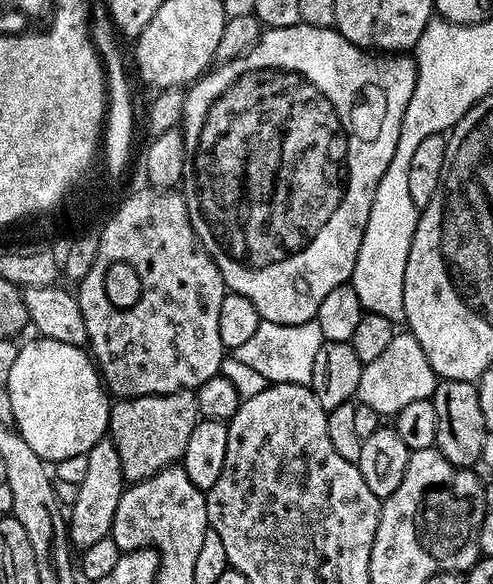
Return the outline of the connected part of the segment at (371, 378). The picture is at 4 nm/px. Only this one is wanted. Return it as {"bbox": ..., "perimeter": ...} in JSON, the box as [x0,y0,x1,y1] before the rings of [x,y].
{"bbox":[355,331,438,415],"perimeter":[[[407,331],[397,332],[390,339],[390,347],[378,355],[378,359],[367,362],[362,371],[362,379],[358,379],[358,391],[355,400],[366,407],[374,407],[382,415],[394,415],[406,407],[406,403],[427,401],[436,390],[438,378],[430,367],[430,359],[426,359],[426,351]]]}

